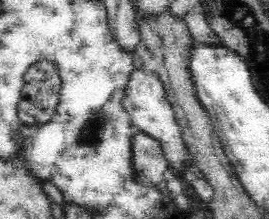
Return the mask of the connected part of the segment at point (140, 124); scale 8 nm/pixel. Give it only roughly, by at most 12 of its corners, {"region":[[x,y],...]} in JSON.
{"region":[[133,68],[122,104],[166,157],[189,160],[155,73]]}

